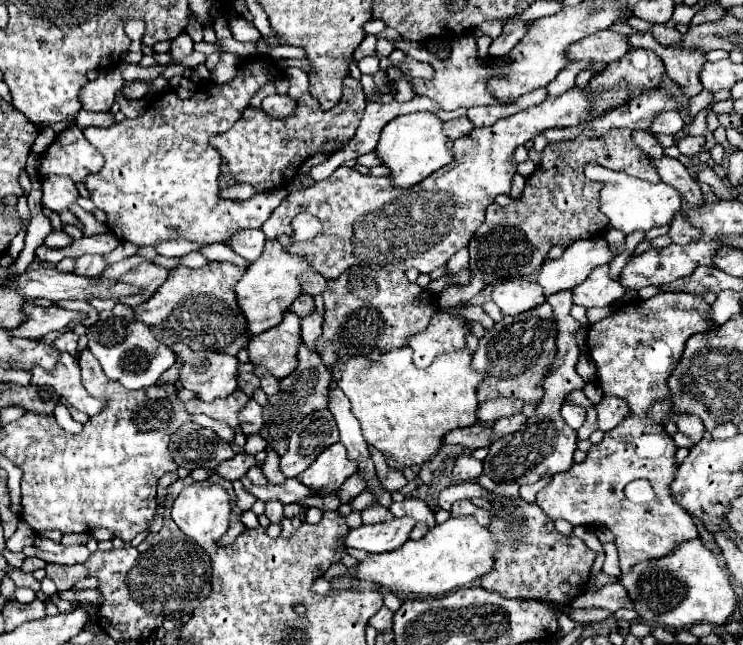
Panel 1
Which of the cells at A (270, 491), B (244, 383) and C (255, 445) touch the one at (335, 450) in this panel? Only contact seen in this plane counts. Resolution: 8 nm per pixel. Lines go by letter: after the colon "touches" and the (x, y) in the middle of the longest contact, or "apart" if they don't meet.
A: touches (307, 486)
B: apart
C: apart

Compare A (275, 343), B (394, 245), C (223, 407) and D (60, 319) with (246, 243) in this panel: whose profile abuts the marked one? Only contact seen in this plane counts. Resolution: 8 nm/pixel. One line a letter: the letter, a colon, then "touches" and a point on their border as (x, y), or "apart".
A: apart
B: touches (263, 233)
C: apart
D: apart

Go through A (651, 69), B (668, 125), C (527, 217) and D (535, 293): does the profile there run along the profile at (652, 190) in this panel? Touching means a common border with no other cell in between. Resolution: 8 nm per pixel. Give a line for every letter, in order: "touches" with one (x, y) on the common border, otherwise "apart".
A: apart
B: apart
C: touches (602, 184)
D: apart

